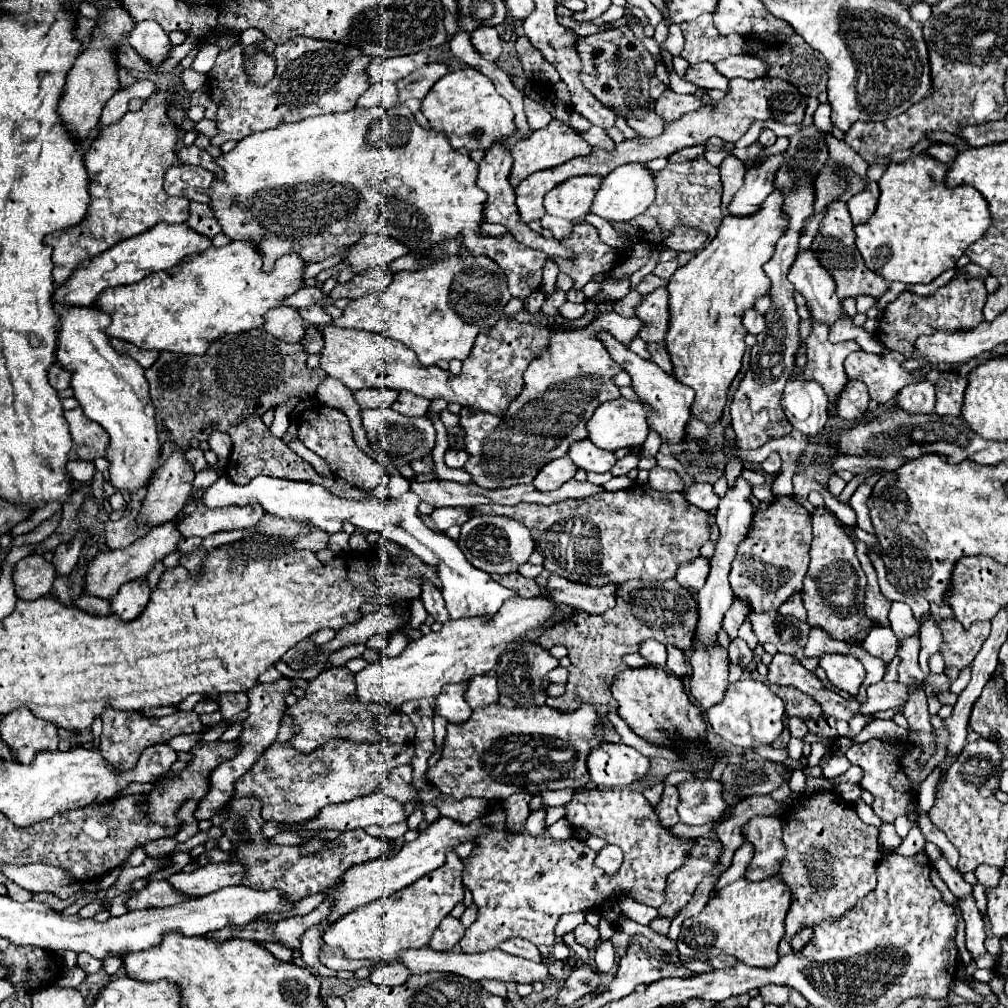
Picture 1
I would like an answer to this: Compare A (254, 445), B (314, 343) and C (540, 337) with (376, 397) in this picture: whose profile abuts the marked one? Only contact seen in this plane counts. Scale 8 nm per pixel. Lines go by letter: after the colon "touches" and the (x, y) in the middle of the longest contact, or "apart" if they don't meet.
A: apart
B: apart
C: touches (377, 387)

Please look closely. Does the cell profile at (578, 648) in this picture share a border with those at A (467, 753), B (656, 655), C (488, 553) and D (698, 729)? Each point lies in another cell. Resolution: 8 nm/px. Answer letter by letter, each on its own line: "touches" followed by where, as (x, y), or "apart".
A: touches (578, 707)
B: touches (651, 638)
C: apart
D: touches (611, 691)

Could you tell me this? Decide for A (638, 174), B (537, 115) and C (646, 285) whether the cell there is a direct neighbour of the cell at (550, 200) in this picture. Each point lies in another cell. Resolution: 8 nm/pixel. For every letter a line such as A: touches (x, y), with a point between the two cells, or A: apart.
A: touches (595, 194)
B: apart
C: apart

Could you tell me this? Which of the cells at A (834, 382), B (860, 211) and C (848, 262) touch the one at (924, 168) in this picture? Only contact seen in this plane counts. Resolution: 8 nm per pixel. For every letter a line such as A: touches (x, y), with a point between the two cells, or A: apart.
A: apart
B: touches (875, 206)
C: touches (864, 260)

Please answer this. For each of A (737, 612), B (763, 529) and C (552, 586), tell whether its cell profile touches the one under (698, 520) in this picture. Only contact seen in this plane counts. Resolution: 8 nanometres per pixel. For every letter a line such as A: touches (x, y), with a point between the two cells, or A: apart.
A: apart
B: apart
C: touches (582, 582)

